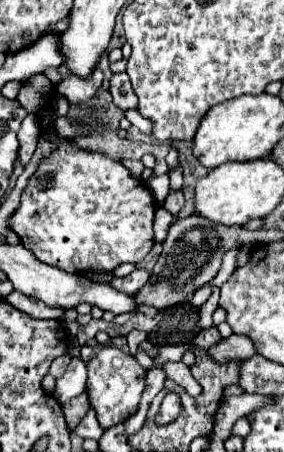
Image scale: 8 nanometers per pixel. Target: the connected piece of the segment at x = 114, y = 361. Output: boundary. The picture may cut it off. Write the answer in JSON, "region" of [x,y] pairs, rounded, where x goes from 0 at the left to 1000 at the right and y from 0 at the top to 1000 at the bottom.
{"region":[[[363,765],[356,779],[306,801],[313,836],[306,836],[306,858],[313,858],[313,889],[327,907],[342,912],[349,938],[377,951],[398,938],[419,938],[447,929],[489,898],[496,867],[511,858],[511,814],[461,788],[426,779],[412,765]]]}

